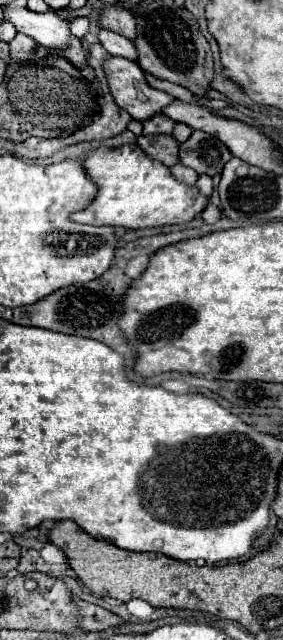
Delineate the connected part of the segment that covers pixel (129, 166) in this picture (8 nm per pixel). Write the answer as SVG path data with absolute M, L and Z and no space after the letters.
M136 143L122 145L118 149L92 149L86 153L84 171L88 179L98 187L94 201L70 215L76 223L86 225L110 225L124 229L144 229L144 227L160 227L174 223L188 223L206 207L208 199L186 183L180 183L168 173L168 167L160 161L150 159Z

